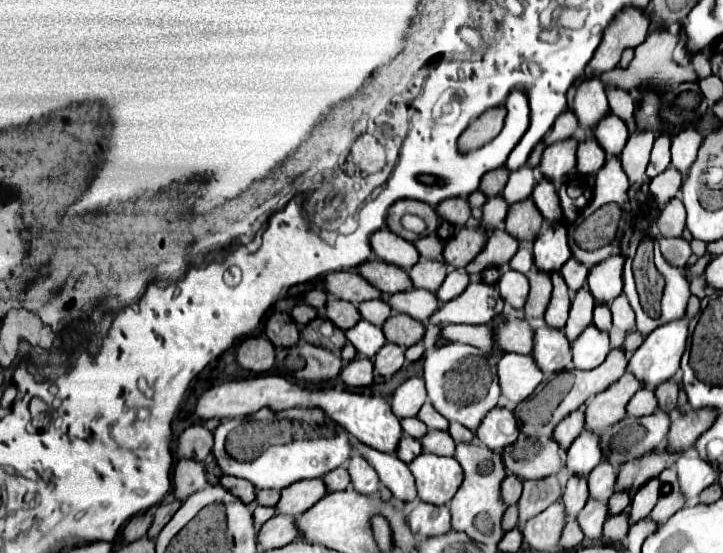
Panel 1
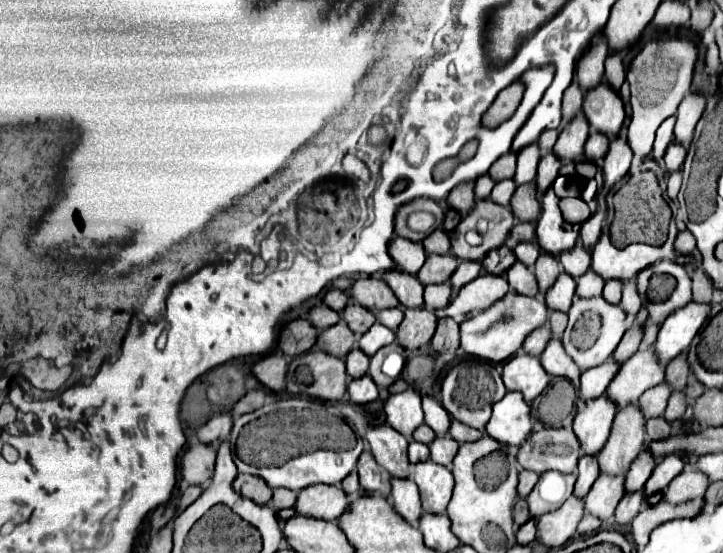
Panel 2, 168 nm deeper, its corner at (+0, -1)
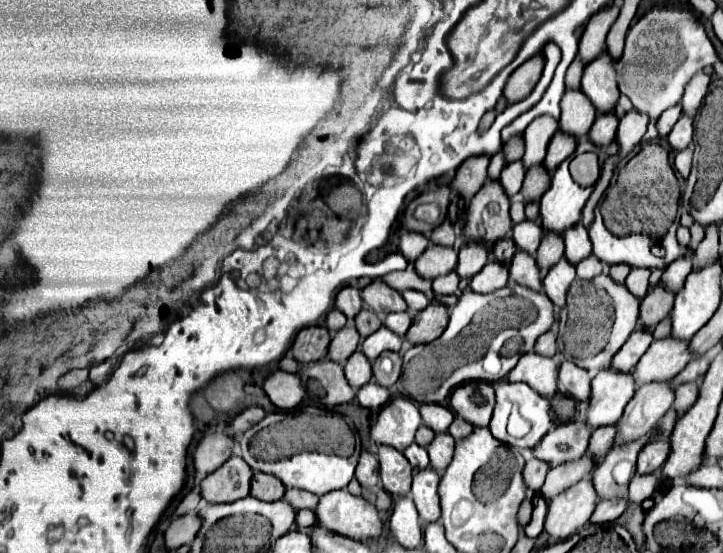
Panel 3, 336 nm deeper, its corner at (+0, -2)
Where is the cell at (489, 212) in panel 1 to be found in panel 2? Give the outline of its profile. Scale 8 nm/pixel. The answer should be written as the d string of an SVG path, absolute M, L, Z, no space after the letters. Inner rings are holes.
M504 179L504 181L500 181L500 183L494 185L494 189L492 189L492 193L490 193L490 199L492 199L494 203L500 203L500 205L504 205L504 207L510 207L510 197L512 197L514 191L516 191L514 179Z

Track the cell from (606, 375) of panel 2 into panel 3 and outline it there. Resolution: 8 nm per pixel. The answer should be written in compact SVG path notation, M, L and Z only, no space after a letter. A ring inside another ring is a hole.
M634 330L630 340L616 352L616 356L610 362L610 368L614 372L628 372L636 366L640 356L648 350L652 344L652 332L650 330Z

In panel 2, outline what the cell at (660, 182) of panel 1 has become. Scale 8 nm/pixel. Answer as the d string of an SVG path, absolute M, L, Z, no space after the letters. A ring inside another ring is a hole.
M672 139L664 153L664 163L666 163L668 173L680 169L684 163L684 157L686 157L686 147L680 147L680 143L676 143L676 139Z

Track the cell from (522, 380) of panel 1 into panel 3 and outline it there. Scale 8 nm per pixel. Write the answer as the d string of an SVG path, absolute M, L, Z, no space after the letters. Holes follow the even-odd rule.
M536 352L520 356L518 364L508 374L510 382L526 382L540 396L552 398L558 392L558 362L554 358L540 356Z

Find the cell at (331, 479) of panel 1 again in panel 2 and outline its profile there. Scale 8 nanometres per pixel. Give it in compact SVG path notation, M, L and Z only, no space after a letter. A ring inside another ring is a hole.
M352 471L344 481L342 481L342 489L348 493L348 495L354 495L360 491L360 483L358 483L358 473Z

